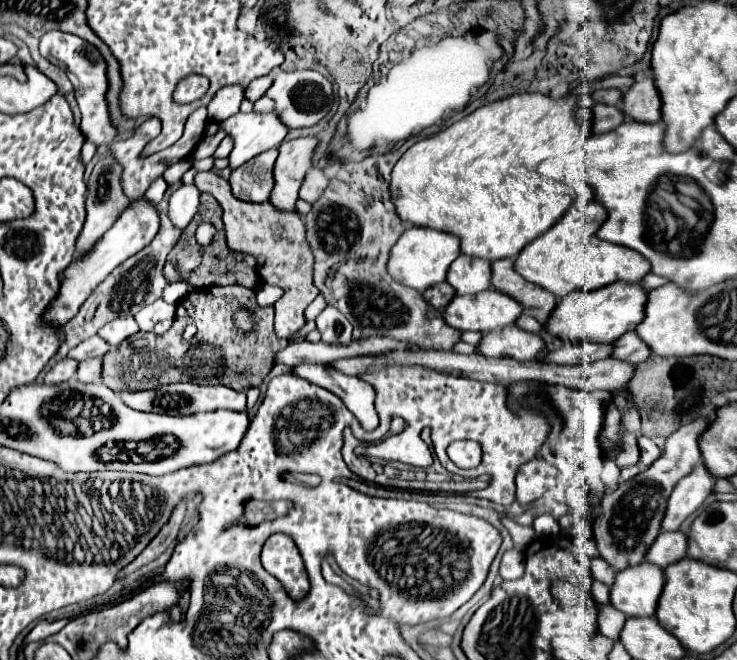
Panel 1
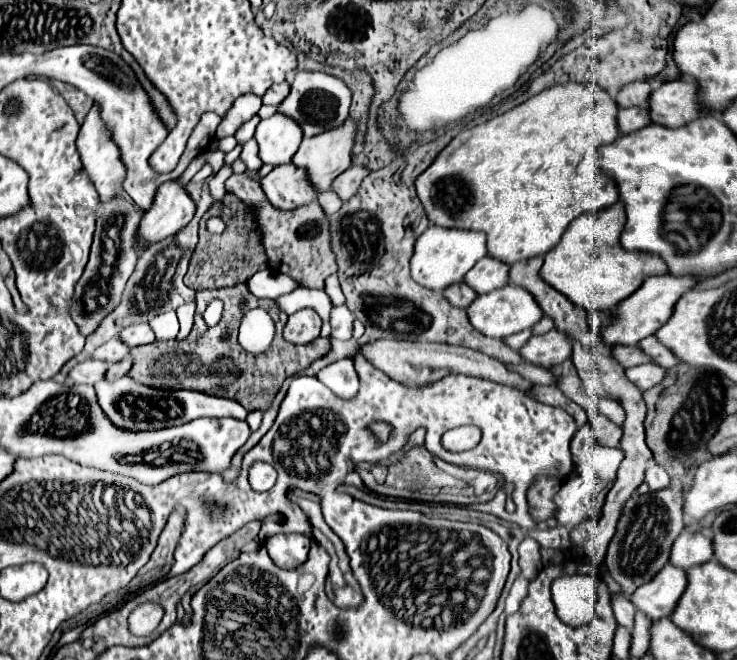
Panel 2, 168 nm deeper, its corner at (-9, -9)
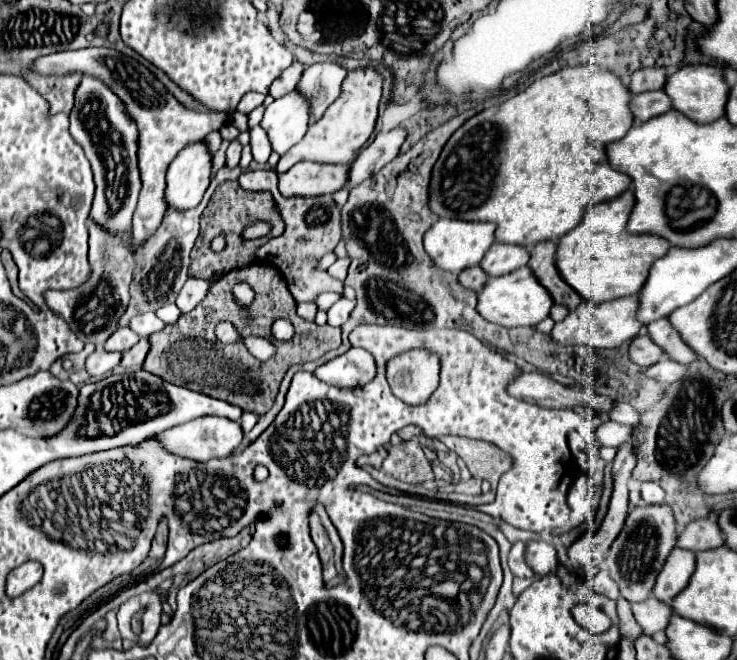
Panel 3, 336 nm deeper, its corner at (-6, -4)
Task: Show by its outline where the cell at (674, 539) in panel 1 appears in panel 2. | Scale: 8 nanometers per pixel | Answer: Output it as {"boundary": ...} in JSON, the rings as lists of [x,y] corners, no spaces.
{"boundary":[[[684,531],[672,547],[672,555],[670,555],[670,563],[682,569],[690,569],[694,565],[702,565],[706,561],[710,561],[714,557],[714,549],[712,549],[712,537],[704,535],[700,531],[690,533]]]}

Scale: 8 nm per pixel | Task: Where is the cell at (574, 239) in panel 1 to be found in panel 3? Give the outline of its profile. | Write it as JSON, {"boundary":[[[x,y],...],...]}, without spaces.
{"boundary":[[[627,190],[609,202],[591,206],[583,214],[581,222],[571,232],[567,232],[557,244],[555,266],[561,278],[593,304],[637,294],[643,282],[647,280],[651,264],[671,248],[671,244],[659,236],[633,236],[625,230],[633,204],[633,192]]]}

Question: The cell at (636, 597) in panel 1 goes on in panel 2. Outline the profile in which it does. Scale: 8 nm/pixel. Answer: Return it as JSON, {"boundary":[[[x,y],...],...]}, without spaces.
{"boundary":[[[668,563],[648,585],[636,589],[632,597],[634,607],[640,609],[642,613],[648,613],[652,621],[670,617],[686,585],[688,585],[686,571]]]}

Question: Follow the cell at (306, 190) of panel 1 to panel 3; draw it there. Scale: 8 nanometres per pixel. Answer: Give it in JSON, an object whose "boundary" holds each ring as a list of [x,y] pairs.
{"boundary":[[[401,128],[379,132],[375,140],[369,146],[361,148],[359,156],[351,162],[347,184],[353,188],[363,180],[367,180],[371,174],[379,172],[385,164],[389,164],[399,154],[403,140],[405,140],[405,132]]]}

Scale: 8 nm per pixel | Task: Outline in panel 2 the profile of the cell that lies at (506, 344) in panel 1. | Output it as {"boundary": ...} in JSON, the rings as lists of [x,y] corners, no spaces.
{"boundary":[[[552,329],[546,335],[534,335],[520,353],[526,361],[548,369],[548,365],[560,365],[572,355],[572,341],[558,329]]]}

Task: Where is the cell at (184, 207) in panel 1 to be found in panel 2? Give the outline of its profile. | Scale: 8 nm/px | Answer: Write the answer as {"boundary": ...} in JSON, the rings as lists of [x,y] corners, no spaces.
{"boundary":[[[224,165],[216,175],[212,175],[208,179],[208,189],[212,191],[212,195],[216,197],[216,201],[220,201],[226,195],[226,179],[232,175],[232,165]]]}

